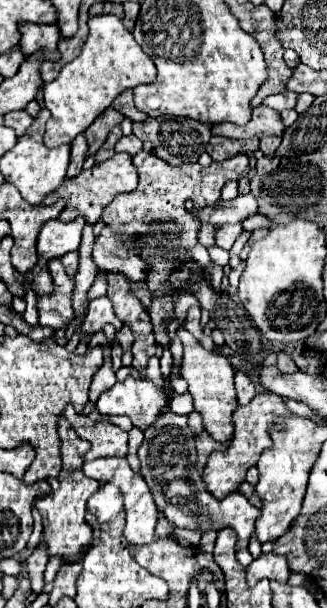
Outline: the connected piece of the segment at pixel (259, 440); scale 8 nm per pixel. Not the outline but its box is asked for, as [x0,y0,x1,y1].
[202,392,290,500]

